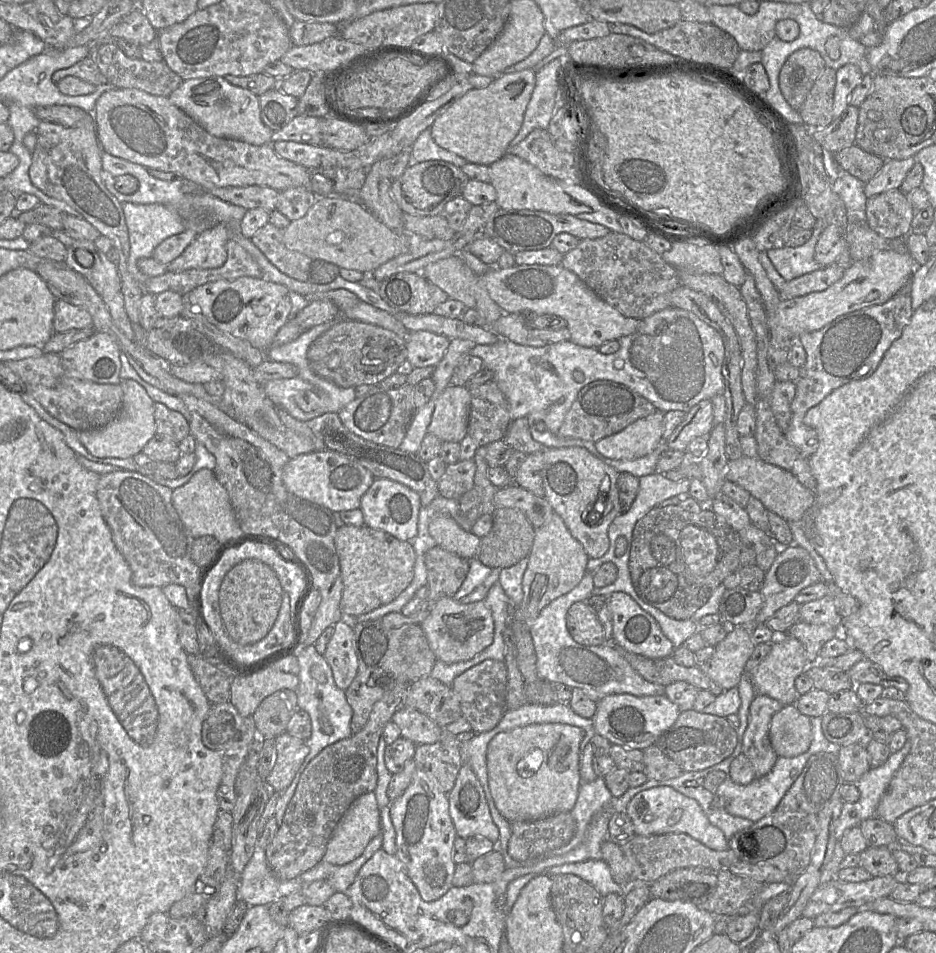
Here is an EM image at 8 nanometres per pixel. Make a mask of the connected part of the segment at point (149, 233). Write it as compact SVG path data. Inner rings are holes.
M125 202L122 210L128 230L130 243L129 255L127 257L127 268L133 278L144 288L144 283L148 279L138 268L137 262L141 258L152 256L154 249L165 239L183 232L186 228L180 217L170 209L161 204L134 204Z

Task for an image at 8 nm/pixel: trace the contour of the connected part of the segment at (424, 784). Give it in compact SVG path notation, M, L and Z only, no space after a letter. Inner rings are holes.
M416 769L408 788L389 807L396 833L396 857L422 900L438 900L453 887L456 868L452 850L457 834L449 813L448 794L442 791L430 773Z

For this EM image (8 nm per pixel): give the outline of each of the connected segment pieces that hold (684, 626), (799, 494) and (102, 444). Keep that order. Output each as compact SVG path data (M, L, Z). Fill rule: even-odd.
M637 599L634 601L641 609L653 616L659 624L663 634L672 642L674 648L683 645L689 637L700 630L698 622L695 622L692 619L675 620L644 601L643 604Z
M743 455L737 460L729 460L725 479L744 488L760 500L768 511L775 512L786 521L800 521L815 500L814 493L803 486L791 472L766 463L759 457Z
M126 379L120 384L123 398L118 416L101 428L77 432L80 443L91 455L98 458L133 458L142 452L144 446L156 435L155 402L148 396L145 388L135 380Z

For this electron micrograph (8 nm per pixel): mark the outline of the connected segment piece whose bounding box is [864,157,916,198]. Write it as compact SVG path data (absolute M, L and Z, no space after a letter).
M915 157L903 160L886 160L881 170L864 185L867 198L883 192L899 189L907 173L916 163Z

